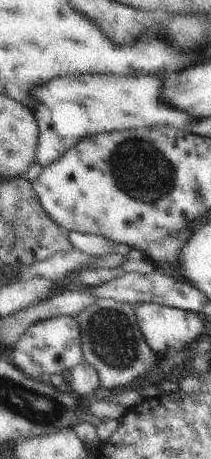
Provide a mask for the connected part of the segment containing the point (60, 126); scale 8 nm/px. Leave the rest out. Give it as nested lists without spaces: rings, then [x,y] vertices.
[[[80,75],[80,77],[58,77],[58,79],[54,79],[54,81],[48,81],[48,83],[44,83],[44,85],[38,85],[38,87],[34,87],[32,89],[32,97],[34,97],[34,103],[36,103],[36,107],[34,107],[33,114],[36,116],[37,124],[38,124],[38,147],[36,151],[35,162],[38,163],[42,168],[50,165],[51,163],[55,163],[58,161],[59,157],[62,157],[66,151],[68,151],[71,147],[74,147],[81,139],[86,139],[87,137],[92,137],[93,135],[98,135],[101,133],[110,133],[115,131],[124,131],[124,130],[134,130],[138,128],[144,127],[154,127],[156,125],[170,125],[170,127],[176,127],[178,129],[188,129],[190,127],[190,123],[192,123],[193,119],[188,115],[188,113],[184,113],[184,111],[176,111],[174,107],[170,107],[170,105],[166,105],[166,103],[162,103],[162,83],[163,79],[154,79],[154,77],[116,77],[116,75]]]

